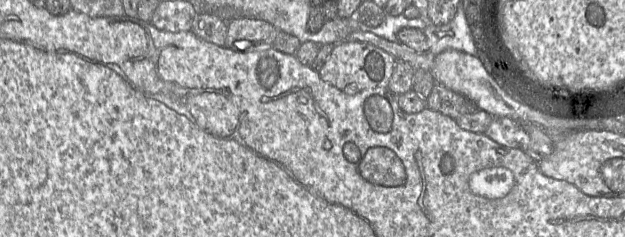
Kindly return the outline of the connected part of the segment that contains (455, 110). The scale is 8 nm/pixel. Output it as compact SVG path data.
M435 83L430 95L426 98L427 108L447 115L453 119L460 115L473 114L479 110L478 106L440 83Z

